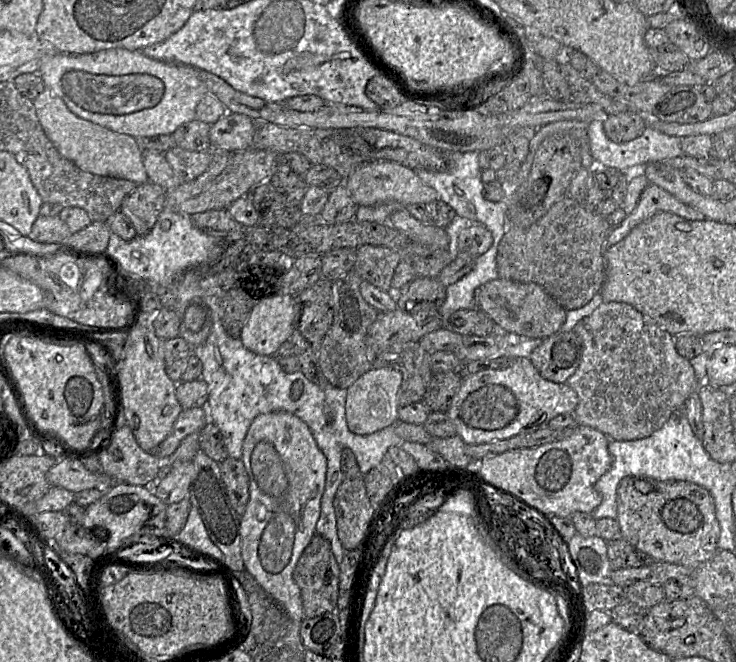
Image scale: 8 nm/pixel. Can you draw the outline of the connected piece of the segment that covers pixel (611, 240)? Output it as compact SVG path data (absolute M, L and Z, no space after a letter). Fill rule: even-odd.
M655 184L643 191L635 209L620 225L614 227L604 244L605 250L624 239L637 225L659 212L671 212L688 220L704 220L706 216Z

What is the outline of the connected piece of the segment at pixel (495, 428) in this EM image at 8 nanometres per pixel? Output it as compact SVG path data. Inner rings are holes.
M516 358L508 368L485 369L462 378L446 413L453 422L457 435L467 445L475 445L504 440L547 427L554 417L575 411L578 403L577 393L567 383L554 383L544 379L530 358Z

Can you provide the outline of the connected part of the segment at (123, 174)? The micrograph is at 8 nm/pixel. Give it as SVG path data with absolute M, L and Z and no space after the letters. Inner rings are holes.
M49 88L33 100L39 122L59 153L80 169L96 175L127 179L136 184L149 181L139 140L112 131L75 115Z

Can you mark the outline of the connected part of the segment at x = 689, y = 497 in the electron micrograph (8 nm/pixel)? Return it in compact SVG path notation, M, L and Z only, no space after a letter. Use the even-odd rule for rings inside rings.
M623 478L617 489L616 519L620 526L619 536L654 561L698 566L719 550L720 525L713 498L707 489L688 481Z

